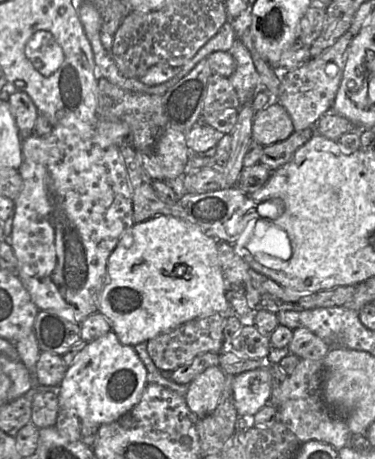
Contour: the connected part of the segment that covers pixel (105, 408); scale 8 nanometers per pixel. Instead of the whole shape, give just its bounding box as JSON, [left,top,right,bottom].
[58,330,148,423]

